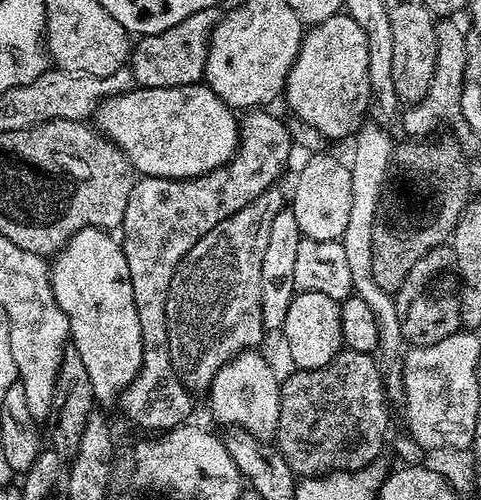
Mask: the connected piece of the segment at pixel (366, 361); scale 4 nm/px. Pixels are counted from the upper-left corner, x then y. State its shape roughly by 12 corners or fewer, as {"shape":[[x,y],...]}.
{"shape":[[370,354],[296,369],[273,439],[300,479],[364,470],[387,438]]}

